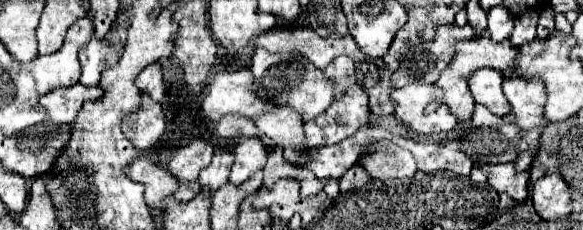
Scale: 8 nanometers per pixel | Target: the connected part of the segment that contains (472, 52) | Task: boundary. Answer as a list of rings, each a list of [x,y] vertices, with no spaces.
[[[483,33],[481,37],[477,39],[471,39],[471,41],[459,41],[455,45],[455,55],[449,63],[449,67],[441,73],[441,77],[437,79],[435,87],[441,89],[443,97],[439,103],[445,103],[451,113],[457,117],[459,123],[463,121],[469,121],[471,115],[473,115],[473,107],[475,107],[475,101],[473,101],[473,95],[467,87],[467,75],[471,75],[471,71],[477,71],[481,67],[491,67],[491,69],[503,69],[503,67],[511,67],[511,59],[515,59],[515,51],[509,43],[509,39],[501,41],[501,43],[495,43],[489,33]]]

